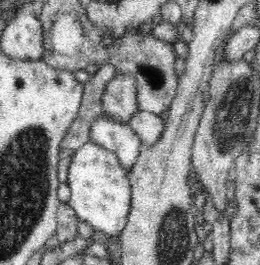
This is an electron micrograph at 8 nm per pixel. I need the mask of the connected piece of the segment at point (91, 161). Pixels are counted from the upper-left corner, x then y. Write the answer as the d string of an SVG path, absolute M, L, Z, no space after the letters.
M91 140L86 141L73 153L67 183L70 186L70 200L67 203L75 210L77 217L90 224L94 231L119 237L130 212L131 186L118 157Z

